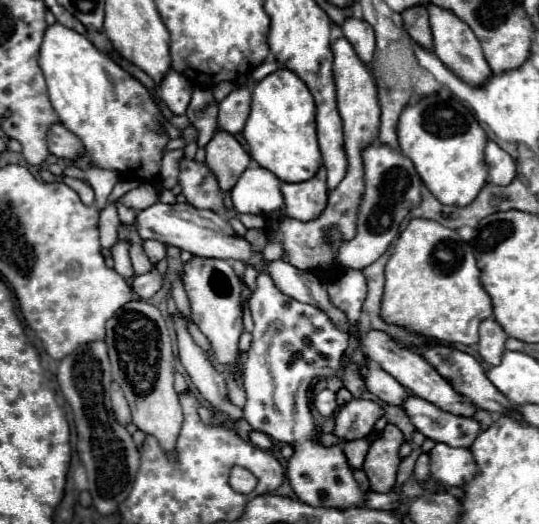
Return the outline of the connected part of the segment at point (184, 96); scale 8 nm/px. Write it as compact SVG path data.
M171 70L161 82L161 98L175 116L185 116L193 96L193 86L179 72Z

